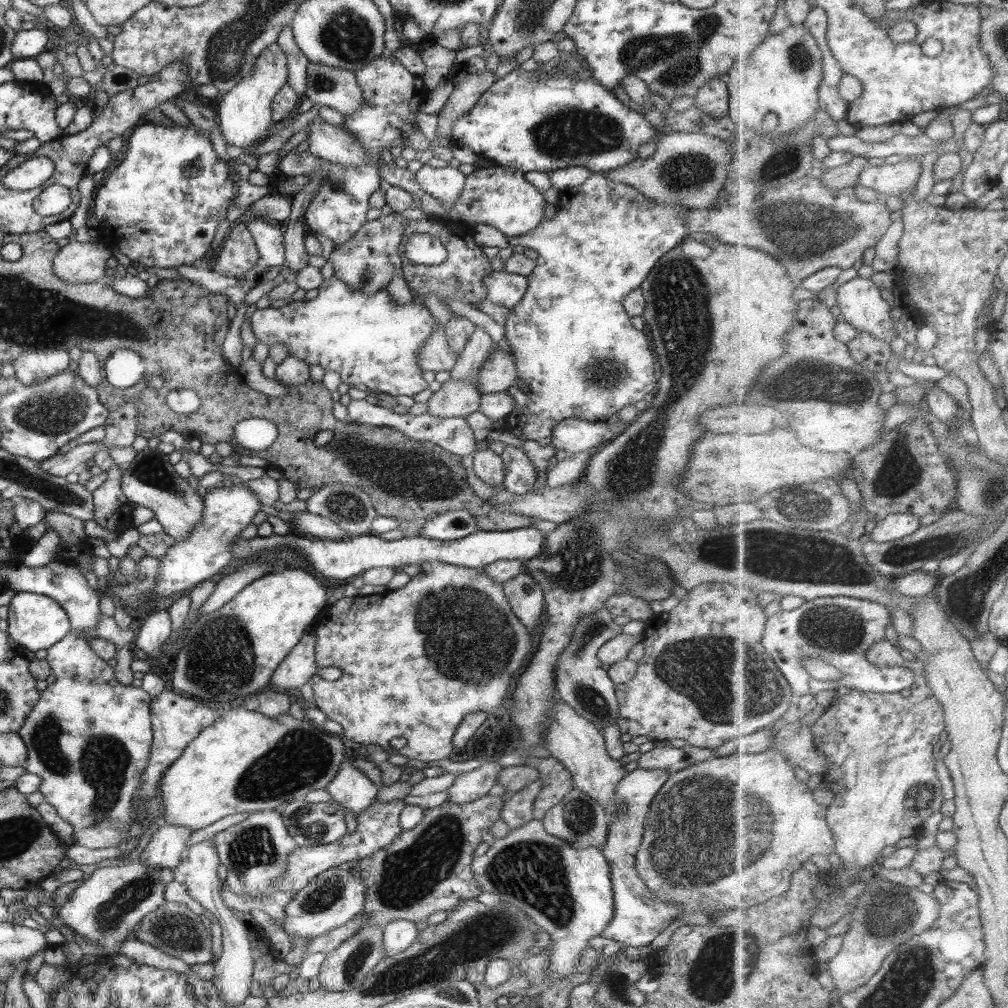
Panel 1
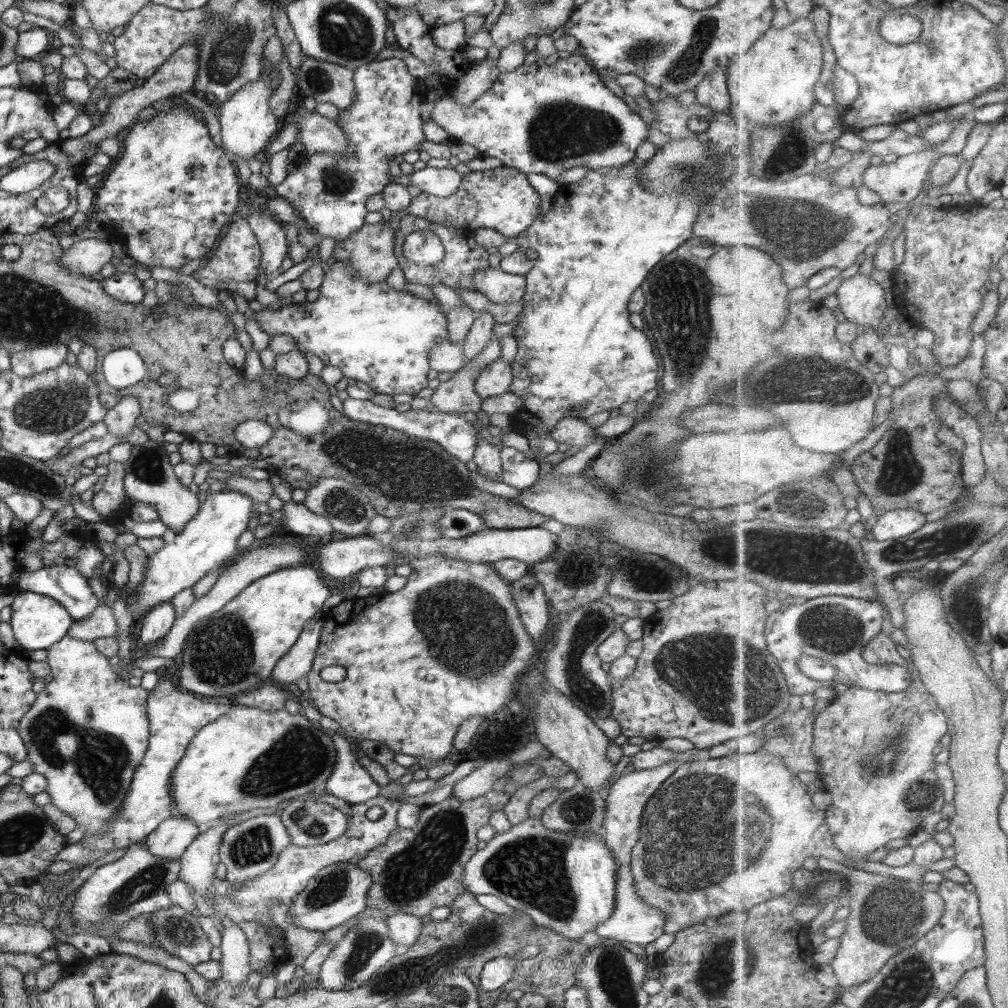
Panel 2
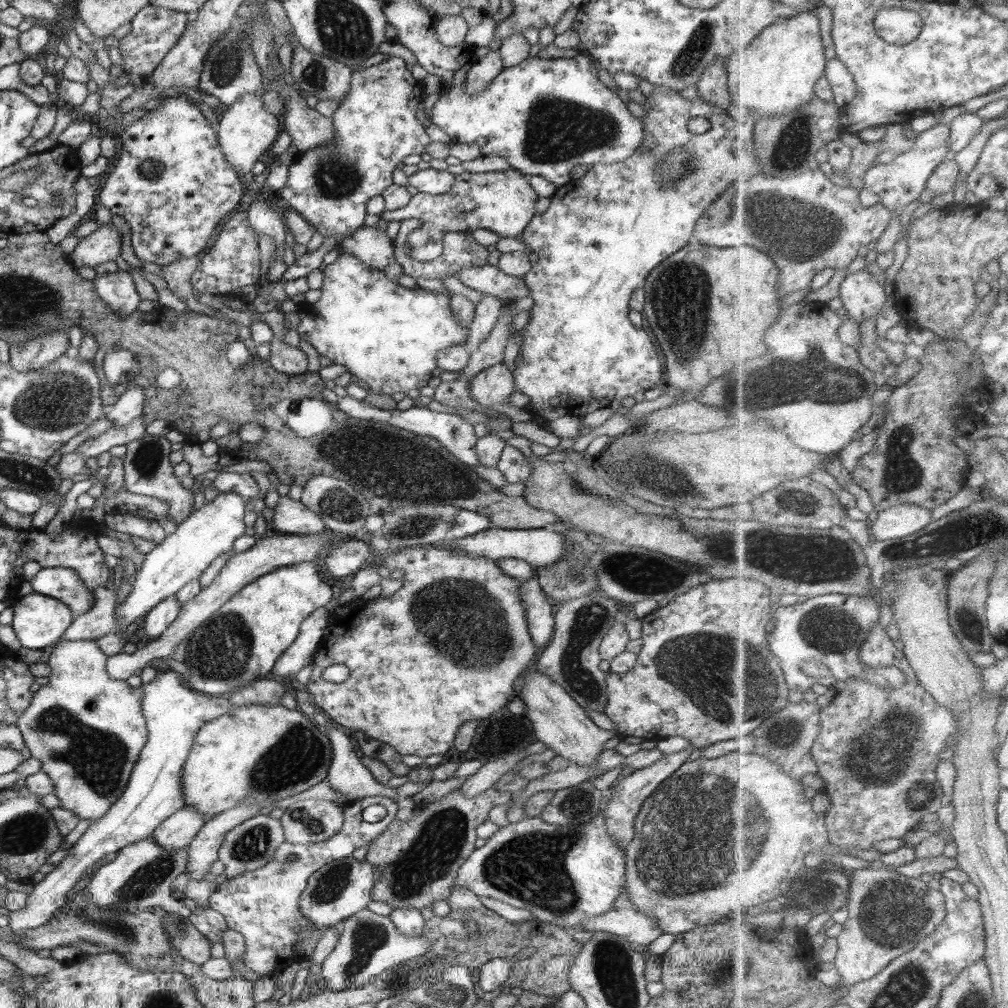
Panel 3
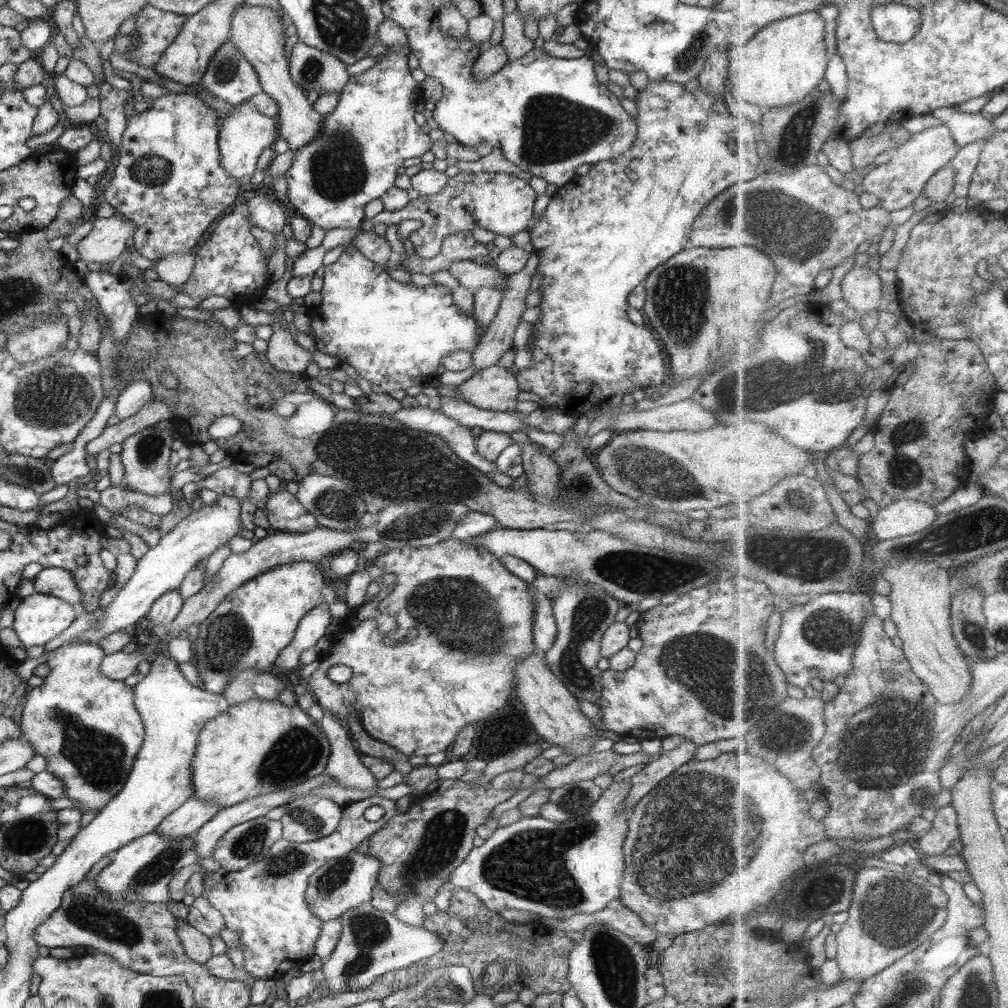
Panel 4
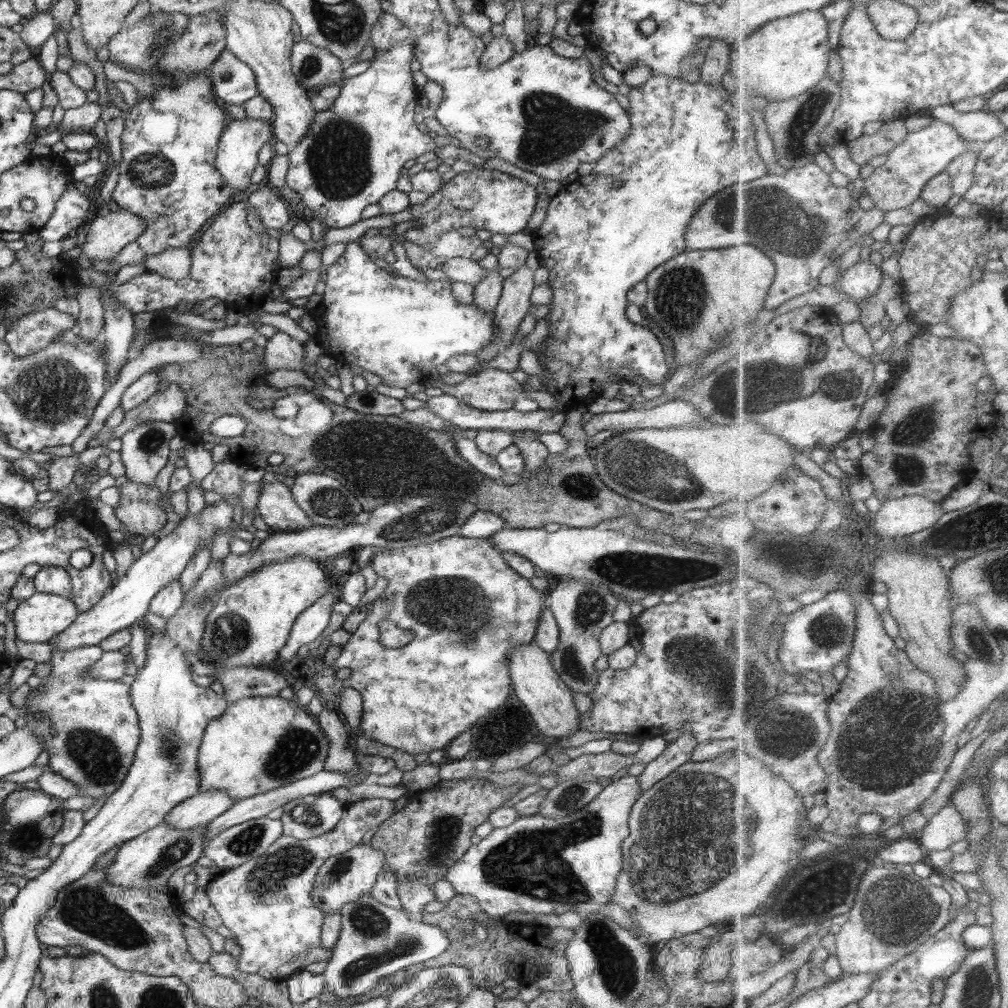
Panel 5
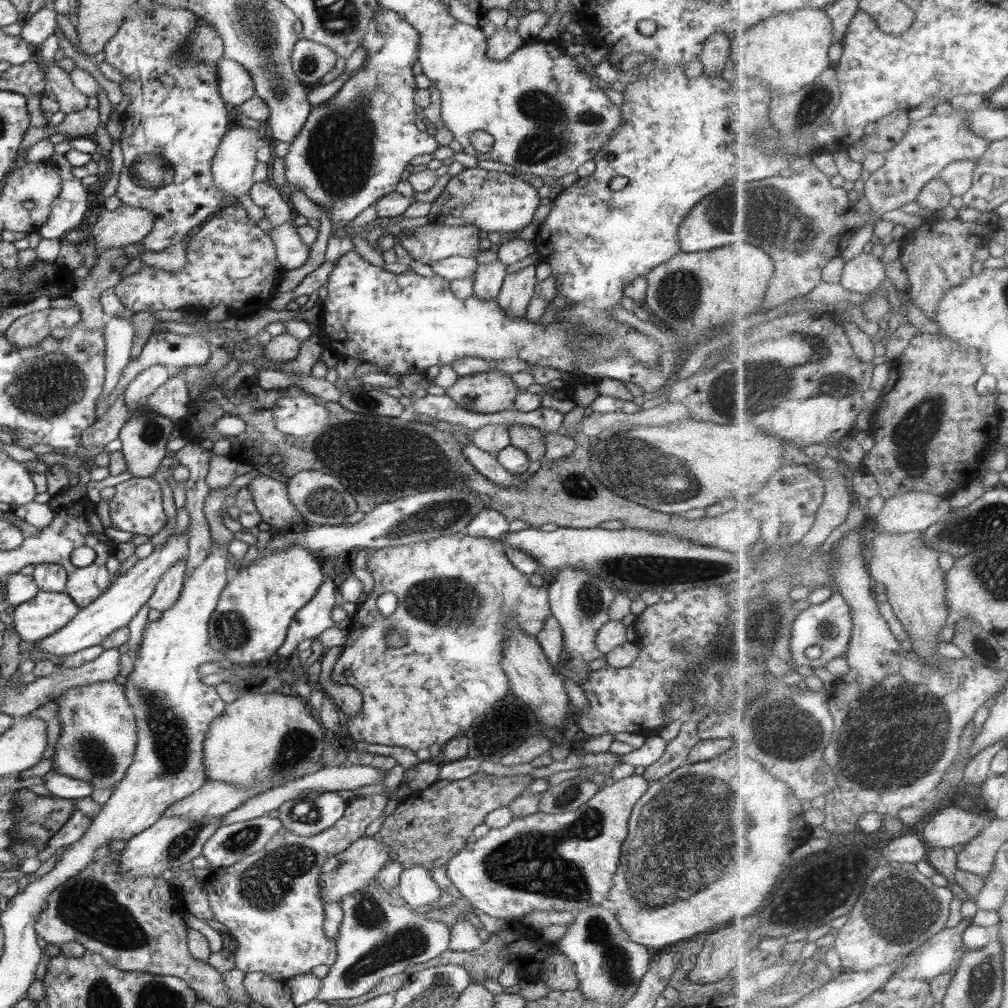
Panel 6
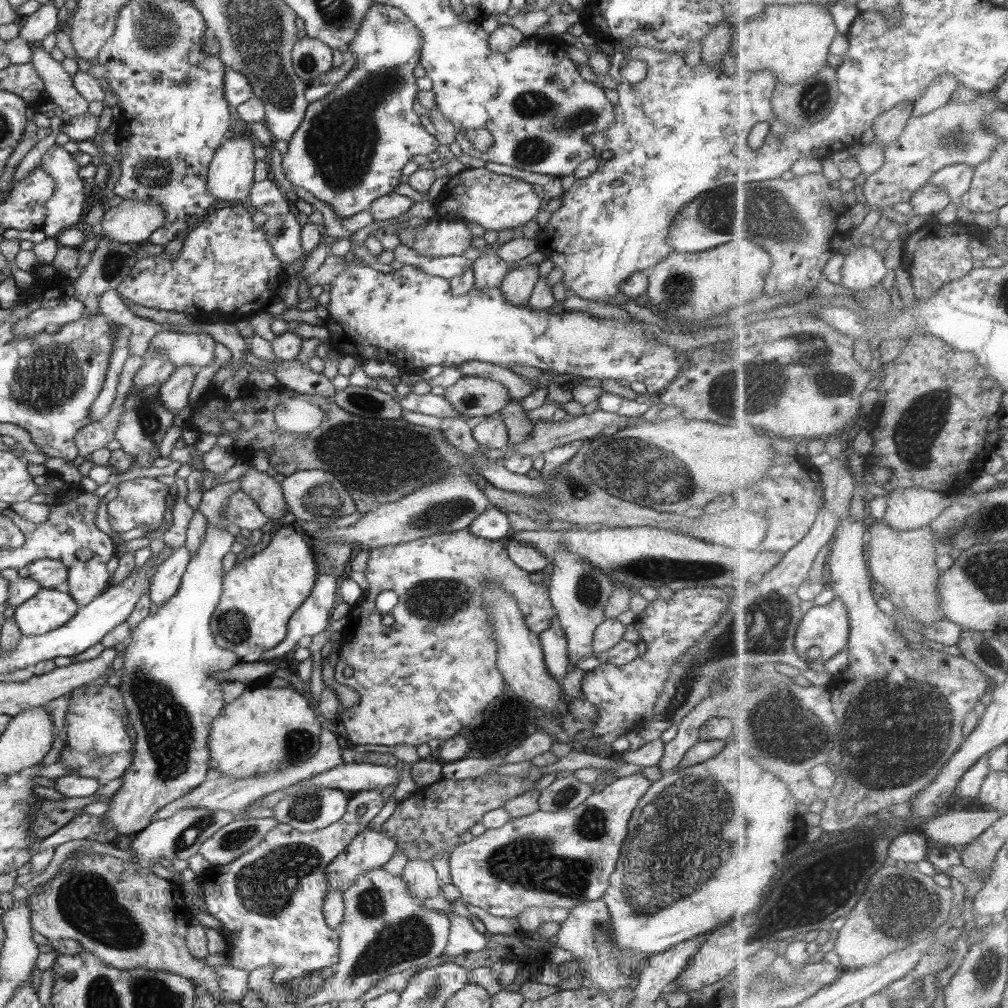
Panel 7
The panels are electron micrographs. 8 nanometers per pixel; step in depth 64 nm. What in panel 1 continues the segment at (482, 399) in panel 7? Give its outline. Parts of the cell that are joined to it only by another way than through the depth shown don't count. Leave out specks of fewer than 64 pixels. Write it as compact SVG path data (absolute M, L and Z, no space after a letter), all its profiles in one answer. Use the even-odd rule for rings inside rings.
M501 348L492 351L479 372L478 390L482 394L504 392L520 383L513 356Z

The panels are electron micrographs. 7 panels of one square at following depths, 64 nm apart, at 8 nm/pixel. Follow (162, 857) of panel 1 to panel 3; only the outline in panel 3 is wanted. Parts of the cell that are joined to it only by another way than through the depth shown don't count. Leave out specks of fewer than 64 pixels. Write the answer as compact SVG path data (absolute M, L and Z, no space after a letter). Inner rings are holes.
M183 806L170 818L161 822L151 837L164 850L185 848L194 840L203 825L203 814L199 814L193 806Z

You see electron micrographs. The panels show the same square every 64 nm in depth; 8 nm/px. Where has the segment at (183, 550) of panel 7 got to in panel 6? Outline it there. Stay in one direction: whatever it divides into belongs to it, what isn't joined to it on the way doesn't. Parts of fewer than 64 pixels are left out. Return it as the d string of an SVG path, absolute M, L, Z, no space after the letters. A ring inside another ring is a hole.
M182 559L168 569L168 573L160 579L147 602L150 609L162 613L170 610L178 602L186 575L186 566L186 559Z

